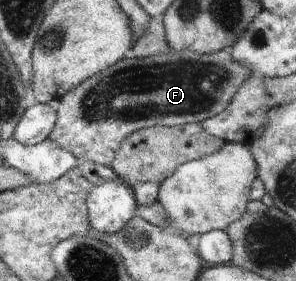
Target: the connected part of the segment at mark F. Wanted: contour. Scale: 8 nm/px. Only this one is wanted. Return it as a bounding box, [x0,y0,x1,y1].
[49,50,254,167]

